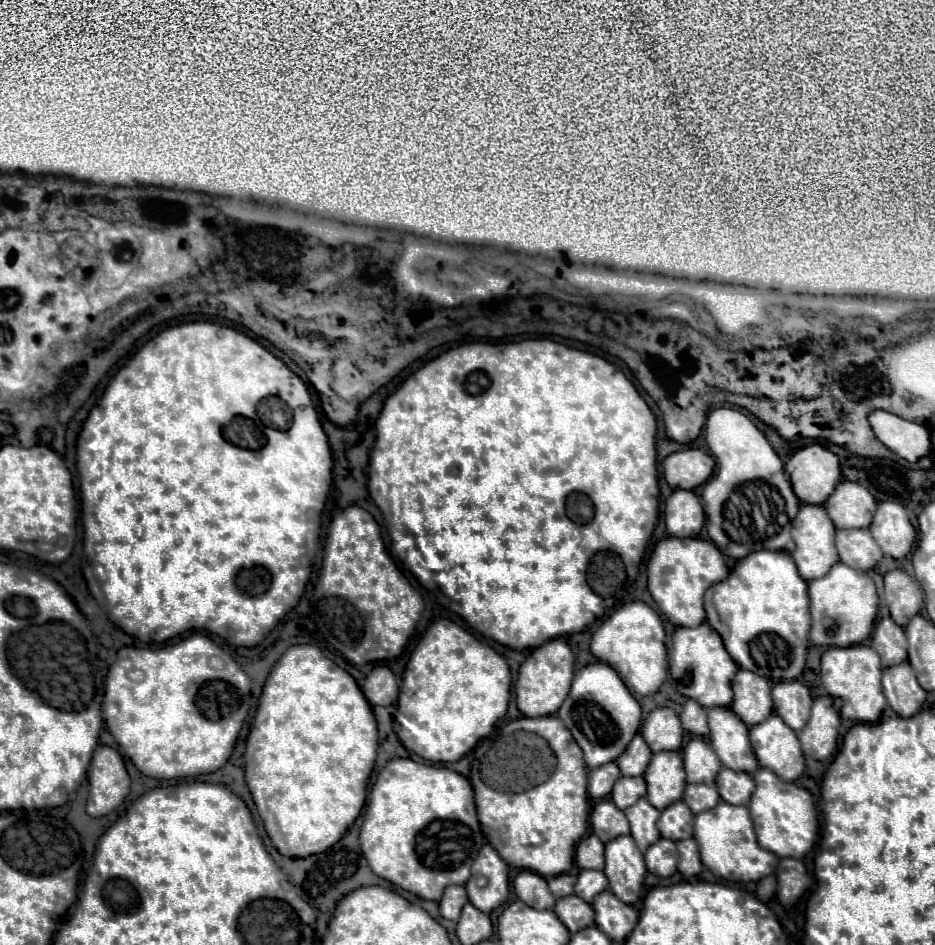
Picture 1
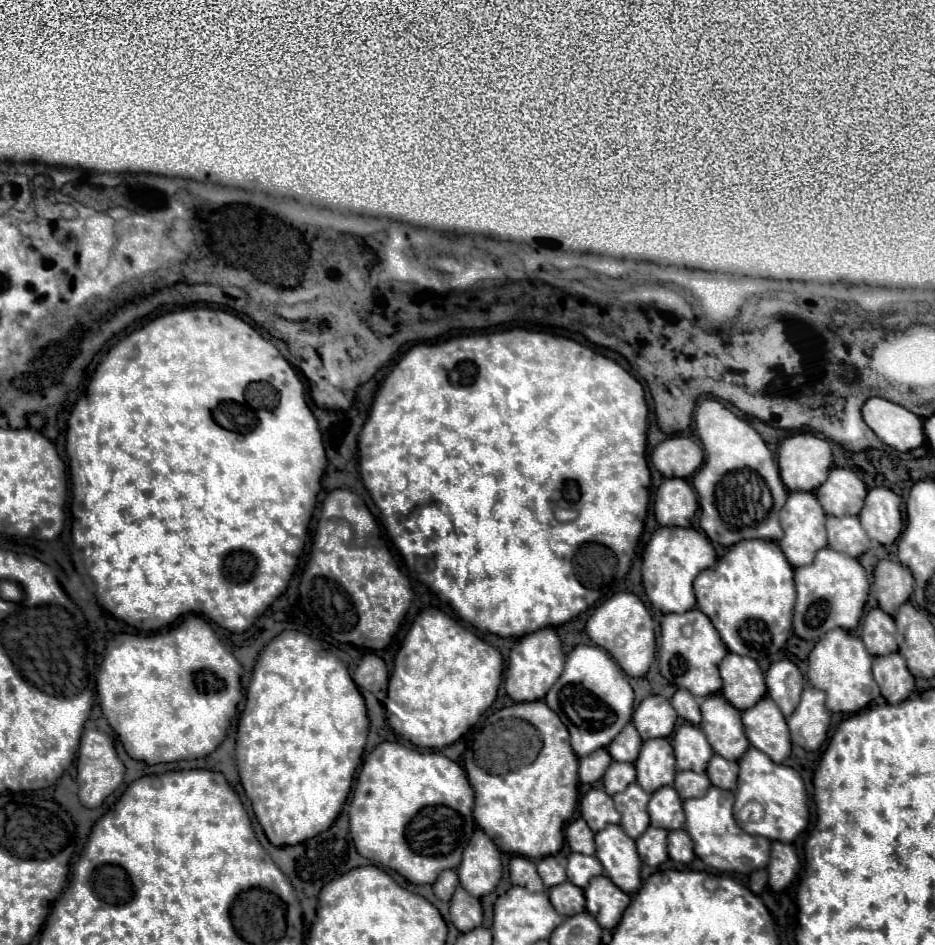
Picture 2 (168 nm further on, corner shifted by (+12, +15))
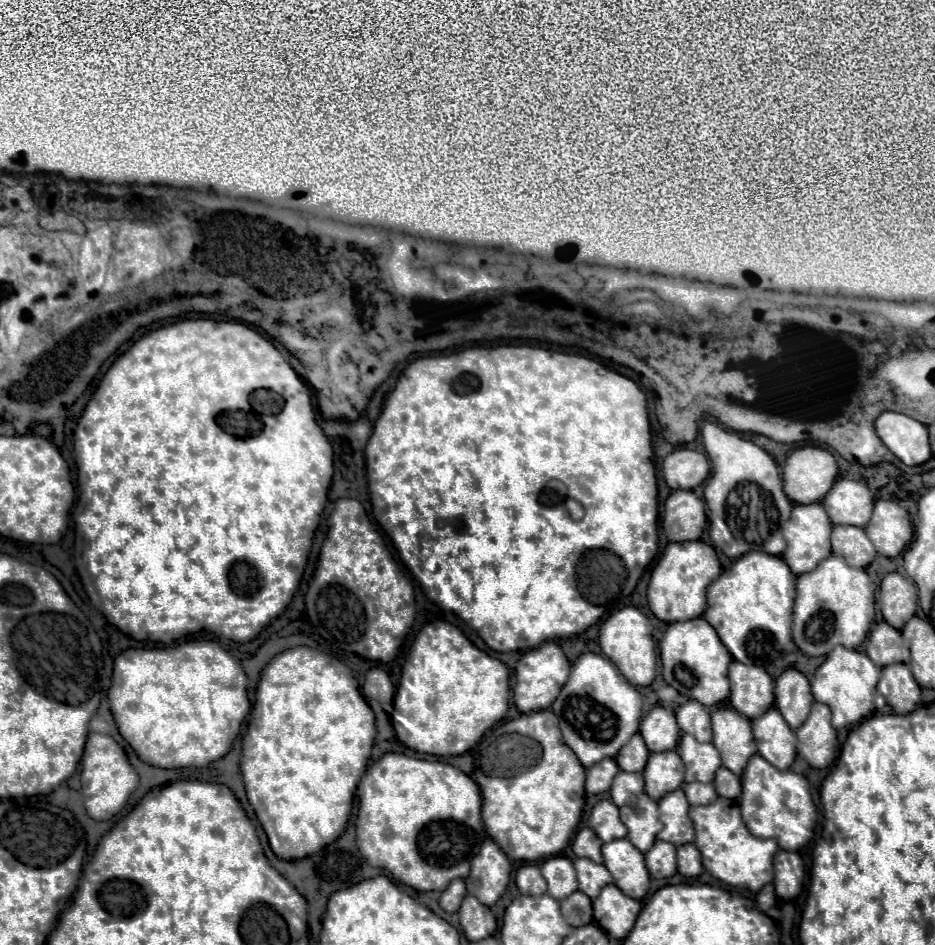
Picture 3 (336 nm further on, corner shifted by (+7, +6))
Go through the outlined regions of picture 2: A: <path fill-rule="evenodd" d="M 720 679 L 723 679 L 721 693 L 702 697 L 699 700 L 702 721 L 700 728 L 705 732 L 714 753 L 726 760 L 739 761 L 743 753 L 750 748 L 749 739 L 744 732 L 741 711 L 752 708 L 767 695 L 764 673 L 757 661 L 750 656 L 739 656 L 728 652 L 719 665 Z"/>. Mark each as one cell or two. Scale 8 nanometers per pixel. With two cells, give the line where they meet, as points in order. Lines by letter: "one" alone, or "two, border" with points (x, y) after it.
A: two, border (721, 692), (730, 702), (740, 711)

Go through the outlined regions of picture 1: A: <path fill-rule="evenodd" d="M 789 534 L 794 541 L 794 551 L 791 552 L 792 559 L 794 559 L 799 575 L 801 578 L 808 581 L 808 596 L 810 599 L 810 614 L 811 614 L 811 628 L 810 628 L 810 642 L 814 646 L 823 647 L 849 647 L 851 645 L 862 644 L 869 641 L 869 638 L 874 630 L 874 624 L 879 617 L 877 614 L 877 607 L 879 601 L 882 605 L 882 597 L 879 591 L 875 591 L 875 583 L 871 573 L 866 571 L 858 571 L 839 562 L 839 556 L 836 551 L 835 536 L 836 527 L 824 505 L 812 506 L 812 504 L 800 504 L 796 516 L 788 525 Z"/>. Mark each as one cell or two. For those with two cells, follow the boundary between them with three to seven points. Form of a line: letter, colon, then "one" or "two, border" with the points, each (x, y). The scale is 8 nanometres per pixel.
A: two, border (838, 562), (822, 576), (813, 578), (808, 582)

